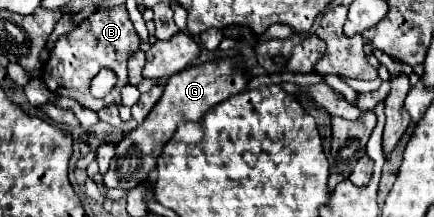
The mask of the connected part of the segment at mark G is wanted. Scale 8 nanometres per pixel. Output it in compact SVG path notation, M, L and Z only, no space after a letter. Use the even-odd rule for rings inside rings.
M215 60L205 62L199 66L191 66L175 76L171 76L165 84L165 92L161 100L153 106L153 110L147 114L147 118L129 134L121 138L115 146L115 156L111 158L111 166L107 174L103 174L103 184L107 188L125 188L131 190L137 184L141 184L149 172L155 168L157 156L161 154L161 148L169 142L169 138L175 134L177 124L181 120L199 122L203 120L205 112L211 110L215 104L229 100L231 96L239 94L247 86L247 74L235 68L231 60Z

